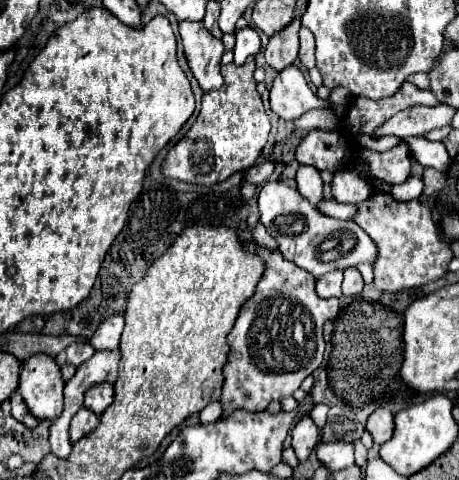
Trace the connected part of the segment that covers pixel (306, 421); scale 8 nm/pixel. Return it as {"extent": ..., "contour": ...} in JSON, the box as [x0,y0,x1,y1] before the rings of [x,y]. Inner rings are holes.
{"extent":[292,416,320,462],"contour":[[[304,416],[294,428],[292,428],[292,448],[296,452],[298,462],[304,462],[310,452],[314,450],[314,446],[320,440],[320,432],[316,428],[316,424],[312,422],[310,416]]]}

